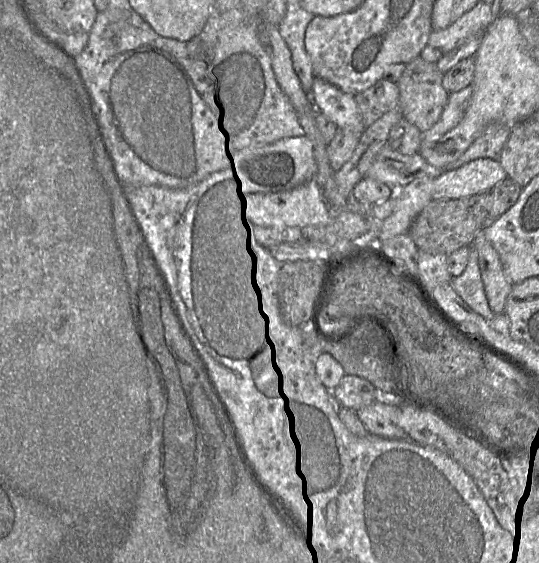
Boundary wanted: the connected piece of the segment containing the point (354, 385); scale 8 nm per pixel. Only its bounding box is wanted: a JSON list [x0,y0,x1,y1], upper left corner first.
[333,374,381,410]

